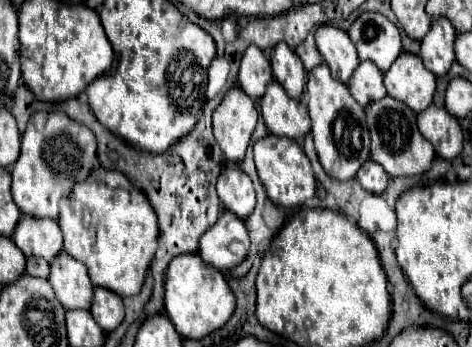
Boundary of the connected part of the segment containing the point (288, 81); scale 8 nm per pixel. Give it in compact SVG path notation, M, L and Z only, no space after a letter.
M277 44L273 54L271 54L271 68L273 68L273 76L279 84L283 84L285 92L289 92L289 96L299 98L305 86L305 78L307 72L303 68L301 58L287 46L287 44Z

